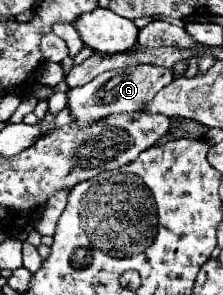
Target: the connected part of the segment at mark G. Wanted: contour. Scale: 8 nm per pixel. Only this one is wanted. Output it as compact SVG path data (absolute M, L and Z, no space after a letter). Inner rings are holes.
M136 65L136 67L126 67L126 69L112 69L106 73L100 73L94 81L74 87L68 91L68 107L74 115L74 121L78 125L86 125L92 121L98 121L100 117L108 117L114 113L124 113L124 111L142 111L154 95L170 85L174 79L170 67L156 67L156 65Z

